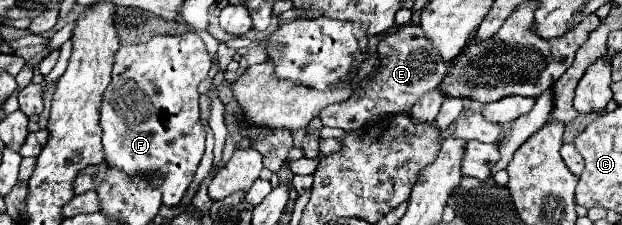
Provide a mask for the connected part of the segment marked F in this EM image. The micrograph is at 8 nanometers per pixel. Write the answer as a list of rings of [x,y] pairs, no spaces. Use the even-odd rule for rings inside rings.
[[[185,32],[179,36],[153,36],[145,44],[123,46],[115,56],[113,80],[107,86],[101,102],[101,128],[105,160],[119,166],[123,172],[147,174],[165,172],[163,176],[163,204],[177,206],[187,186],[191,184],[197,164],[205,152],[205,128],[199,122],[199,92],[197,86],[207,78],[211,60],[205,44],[197,32]]]

